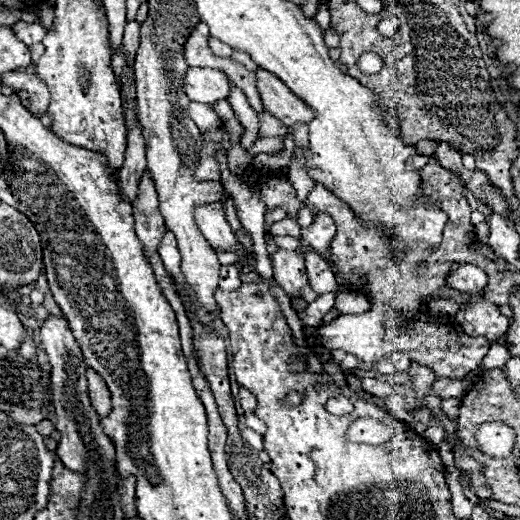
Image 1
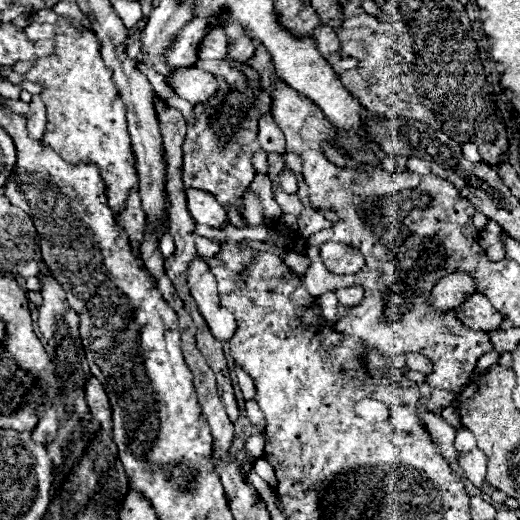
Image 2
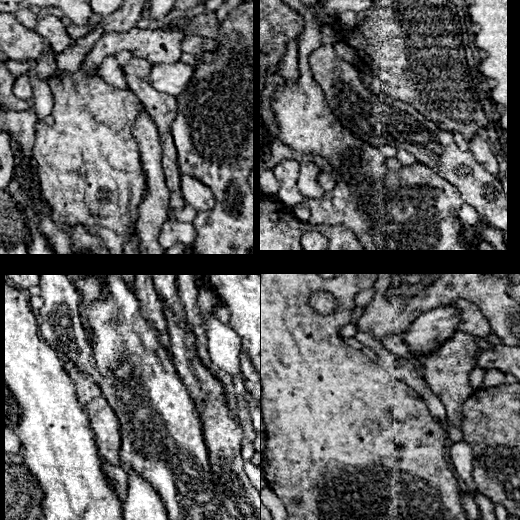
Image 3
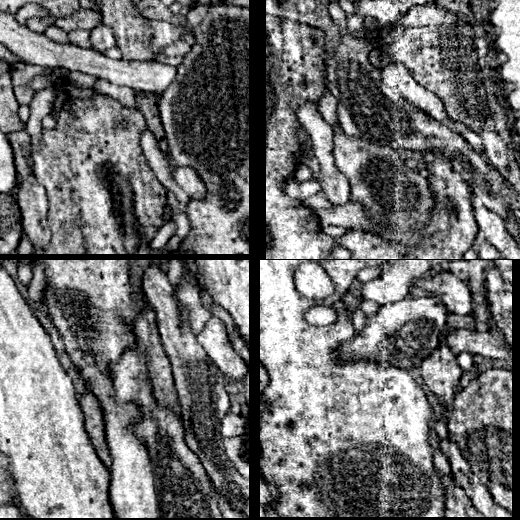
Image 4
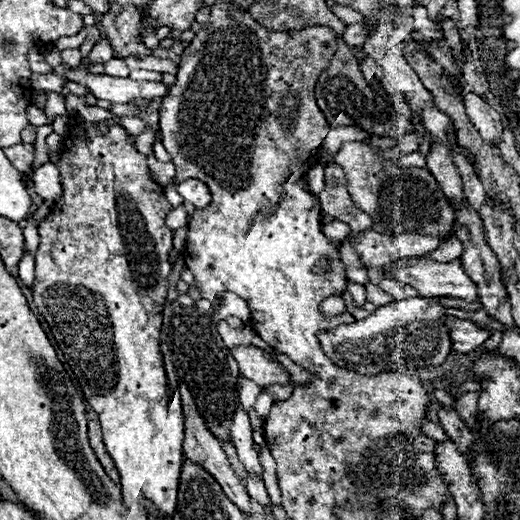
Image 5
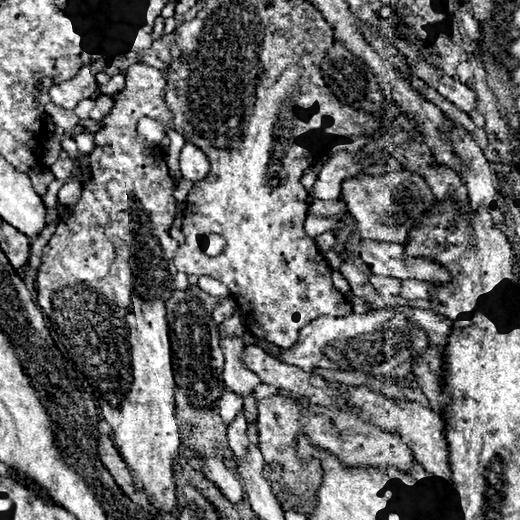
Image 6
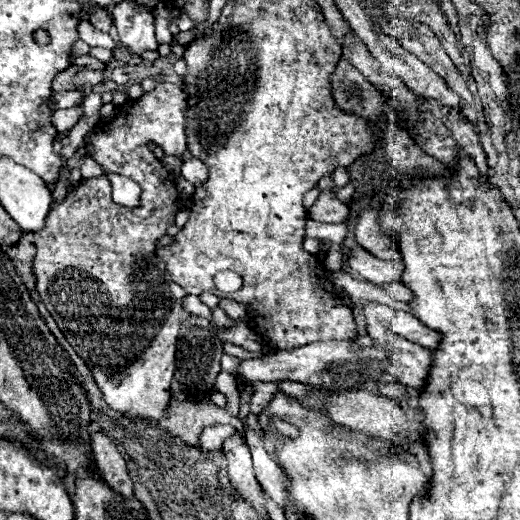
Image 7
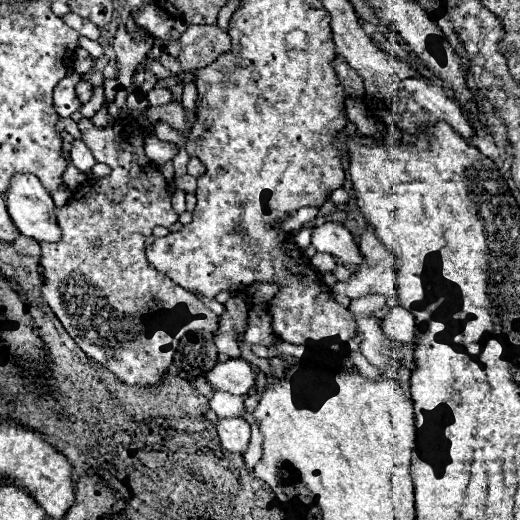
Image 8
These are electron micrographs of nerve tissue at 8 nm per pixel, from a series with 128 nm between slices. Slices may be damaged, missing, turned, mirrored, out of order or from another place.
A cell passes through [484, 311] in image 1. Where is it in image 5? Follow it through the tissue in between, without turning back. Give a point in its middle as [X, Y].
[430, 278]

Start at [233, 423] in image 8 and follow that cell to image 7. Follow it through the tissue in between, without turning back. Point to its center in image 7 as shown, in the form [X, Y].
[241, 473]

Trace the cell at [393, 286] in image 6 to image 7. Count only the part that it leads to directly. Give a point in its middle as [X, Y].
[359, 292]

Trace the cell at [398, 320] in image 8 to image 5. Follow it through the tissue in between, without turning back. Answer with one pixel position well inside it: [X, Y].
[466, 337]

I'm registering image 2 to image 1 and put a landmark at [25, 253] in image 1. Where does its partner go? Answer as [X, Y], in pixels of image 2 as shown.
[25, 253]

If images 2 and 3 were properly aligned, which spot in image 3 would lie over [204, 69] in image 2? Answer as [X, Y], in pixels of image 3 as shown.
[197, 63]

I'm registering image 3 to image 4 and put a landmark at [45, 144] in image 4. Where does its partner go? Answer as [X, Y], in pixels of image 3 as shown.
[50, 145]

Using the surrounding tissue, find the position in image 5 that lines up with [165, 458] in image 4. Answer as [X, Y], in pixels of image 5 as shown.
[183, 452]

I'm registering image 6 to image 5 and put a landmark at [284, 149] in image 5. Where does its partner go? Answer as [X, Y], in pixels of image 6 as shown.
[286, 126]

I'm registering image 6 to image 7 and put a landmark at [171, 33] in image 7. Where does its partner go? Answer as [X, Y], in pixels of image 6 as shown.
[167, 19]

